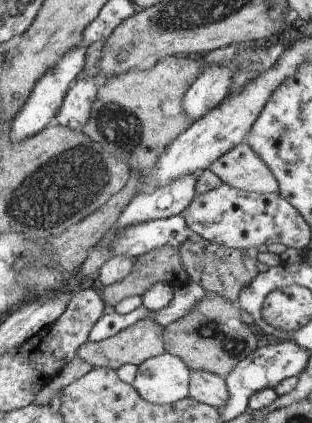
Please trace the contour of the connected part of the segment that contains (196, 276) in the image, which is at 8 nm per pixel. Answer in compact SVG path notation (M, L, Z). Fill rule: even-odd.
M195 234L179 248L182 263L186 264L186 272L192 279L192 283L199 284L201 288L211 291L230 302L238 300L242 288L245 288L259 274L256 266L255 251L234 250L220 244L210 243L202 236Z

